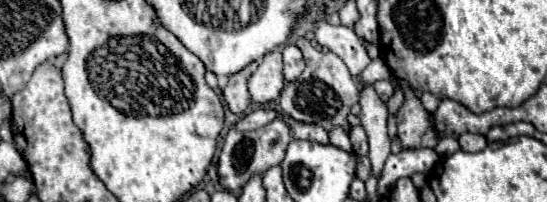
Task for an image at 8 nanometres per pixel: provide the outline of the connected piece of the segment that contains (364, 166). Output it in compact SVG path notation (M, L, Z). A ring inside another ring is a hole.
M356 155L356 159L358 159L356 175L358 175L362 181L366 181L366 179L370 177L370 171L372 171L372 167L370 167L370 159L368 159L368 157L362 157L362 155Z

